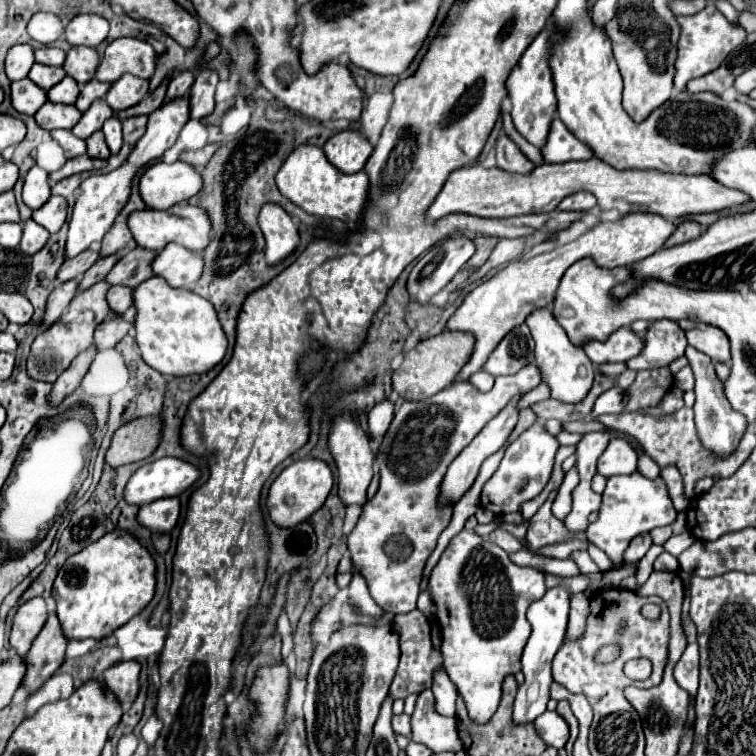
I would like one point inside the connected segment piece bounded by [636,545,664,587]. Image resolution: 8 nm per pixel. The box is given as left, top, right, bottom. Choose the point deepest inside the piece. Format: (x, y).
(645, 566)

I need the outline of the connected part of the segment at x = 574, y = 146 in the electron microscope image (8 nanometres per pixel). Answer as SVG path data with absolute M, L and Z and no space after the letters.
M558 117L552 121L548 141L540 151L542 151L544 163L566 163L566 161L592 157L592 151L588 149L588 145L578 141Z

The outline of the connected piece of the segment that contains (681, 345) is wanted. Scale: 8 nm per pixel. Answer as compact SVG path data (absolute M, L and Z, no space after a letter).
M660 319L650 323L642 339L644 339L644 349L638 353L638 357L626 361L626 367L632 371L666 367L674 359L682 357L688 345L684 331L678 327L676 321L670 319Z

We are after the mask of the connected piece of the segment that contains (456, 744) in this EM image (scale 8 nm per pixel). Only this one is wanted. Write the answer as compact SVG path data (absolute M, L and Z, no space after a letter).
M430 689L418 695L410 725L412 725L412 741L424 743L434 753L462 749L462 741L456 729L456 717L444 717L436 713L436 699Z

